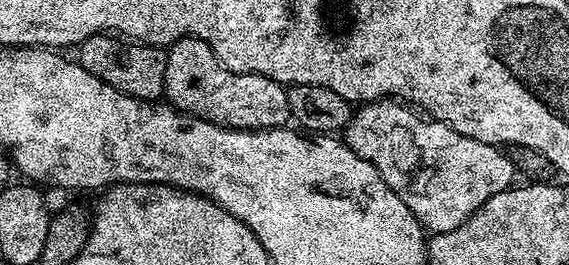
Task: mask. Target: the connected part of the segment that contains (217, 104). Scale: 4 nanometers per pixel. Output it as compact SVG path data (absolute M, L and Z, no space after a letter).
M180 38L167 47L164 54L163 97L185 114L219 126L228 126L231 130L271 130L283 127L290 118L285 87L261 74L236 74L233 70L227 70L214 56L210 44L197 38Z

